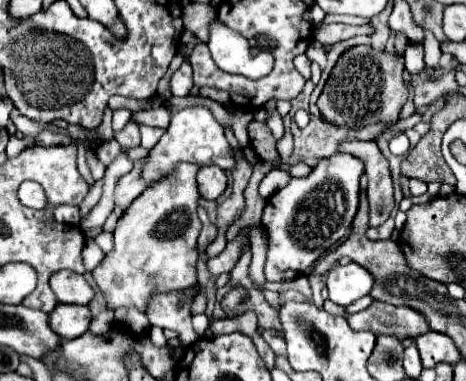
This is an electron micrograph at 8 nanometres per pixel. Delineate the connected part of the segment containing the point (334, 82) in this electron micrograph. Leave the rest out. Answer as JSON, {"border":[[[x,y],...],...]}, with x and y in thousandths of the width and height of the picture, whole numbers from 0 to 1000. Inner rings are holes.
{"border":[[[753,123],[749,134],[740,134],[727,160],[719,165],[697,228],[693,228],[693,244],[680,265],[680,281],[685,281],[685,297],[689,297],[689,312],[697,323],[710,323],[710,328],[723,328],[723,333],[762,333],[766,323],[770,328],[796,328],[796,323],[826,323],[826,318],[852,318],[856,312],[856,297],[878,255],[878,223],[869,218],[865,207],[865,144],[848,144],[848,139],[830,139],[826,129],[809,134],[800,123]]]}

